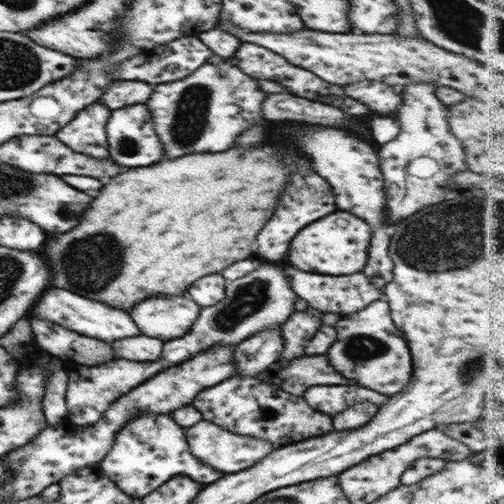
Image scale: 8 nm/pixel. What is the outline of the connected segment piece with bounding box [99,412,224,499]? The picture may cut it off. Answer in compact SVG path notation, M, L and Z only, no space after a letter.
M137 414L134 420L128 421L126 427L118 431L113 447L110 452L99 462L101 469L106 476L115 482L122 492L125 492L132 498L141 499L143 496L154 492L160 485L168 482L175 476L187 476L200 484L210 484L216 482L222 476L222 472L204 464L198 460L189 449L185 429L180 427L169 414Z

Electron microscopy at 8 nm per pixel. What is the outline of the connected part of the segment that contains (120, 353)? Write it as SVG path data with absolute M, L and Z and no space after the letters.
M134 336L134 338L122 338L118 342L112 342L114 356L126 358L134 362L150 362L158 360L162 354L162 340L148 338L148 336Z

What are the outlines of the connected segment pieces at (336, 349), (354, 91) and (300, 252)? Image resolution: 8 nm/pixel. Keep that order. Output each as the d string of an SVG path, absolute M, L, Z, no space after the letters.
M372 302L364 310L341 318L335 328L336 340L325 356L338 373L358 386L377 390L389 397L407 387L413 372L413 361L402 332L392 324L388 302Z
M361 80L356 84L343 87L344 92L354 100L362 102L370 108L374 114L382 114L382 117L396 117L399 106L403 103L400 93L397 93L388 84L378 81Z
M334 212L328 214L326 218L320 218L318 222L312 222L312 226L306 226L304 230L300 230L300 234L296 234L288 250L288 262L302 272L332 274L332 276L354 274L360 272L366 264L370 236L372 228L364 220L348 212Z

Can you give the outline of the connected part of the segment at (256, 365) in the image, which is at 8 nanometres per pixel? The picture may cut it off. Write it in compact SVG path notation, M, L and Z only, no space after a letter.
M282 325L270 327L236 345L234 366L238 373L234 375L258 377L272 362L279 361L282 352Z

